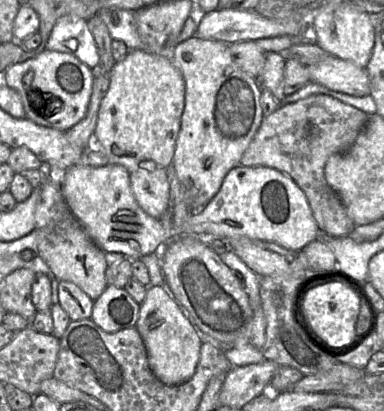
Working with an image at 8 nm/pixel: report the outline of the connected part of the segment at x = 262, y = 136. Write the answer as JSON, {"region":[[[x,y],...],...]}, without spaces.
{"region":[[[320,93],[281,105],[270,115],[264,116],[260,127],[240,159],[240,165],[265,166],[286,174],[305,193],[319,231],[334,238],[348,236],[354,230],[355,224],[348,217],[339,195],[327,183],[324,167],[331,155],[345,152],[354,144],[367,120],[368,115],[365,112]]]}

